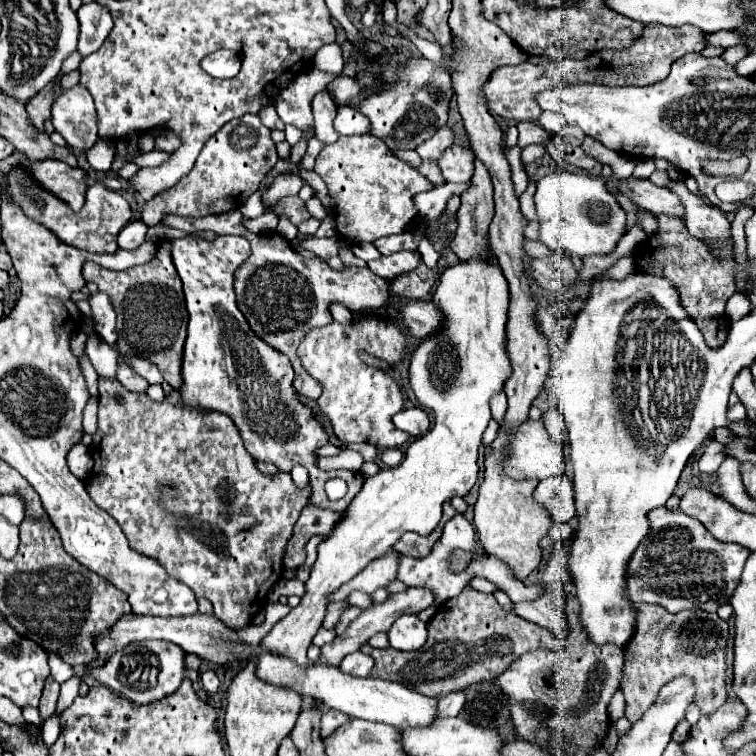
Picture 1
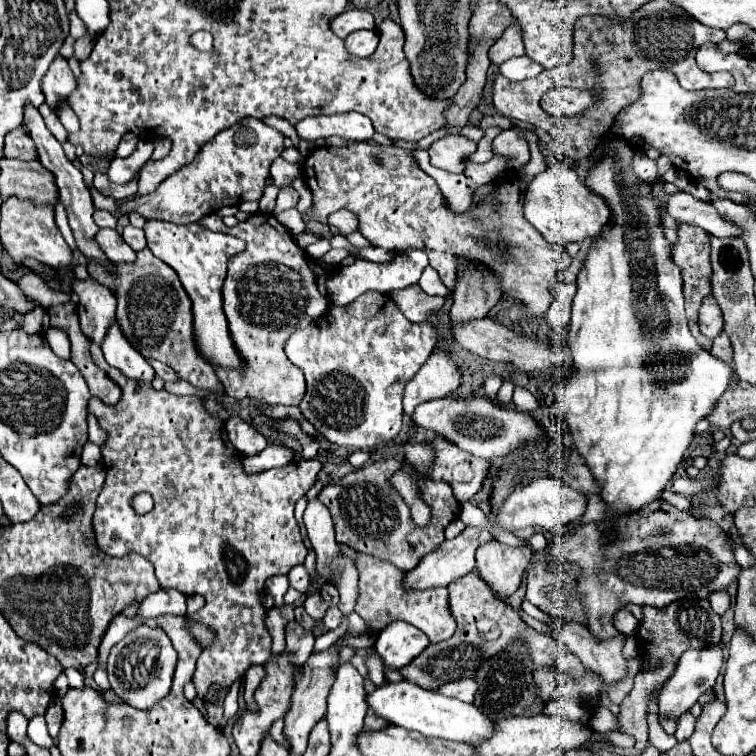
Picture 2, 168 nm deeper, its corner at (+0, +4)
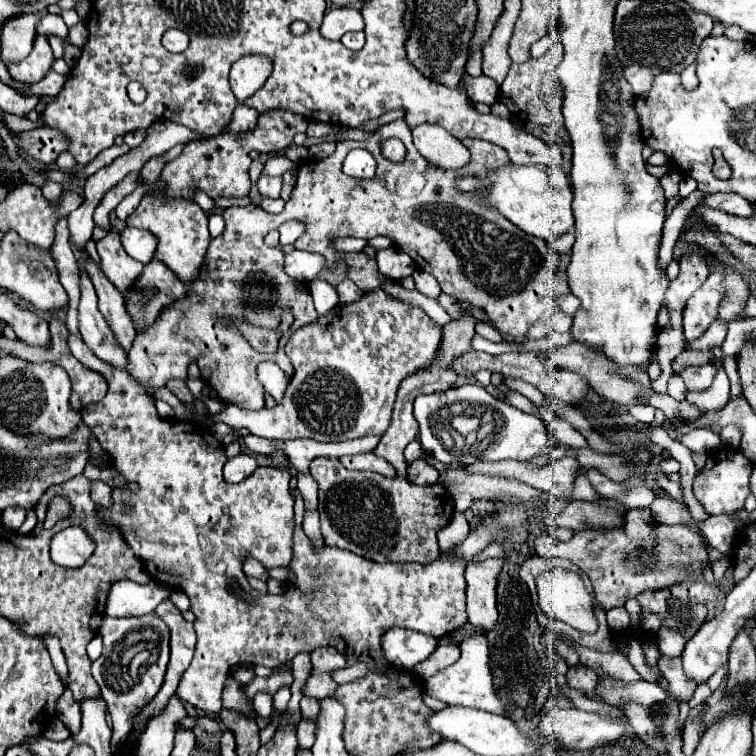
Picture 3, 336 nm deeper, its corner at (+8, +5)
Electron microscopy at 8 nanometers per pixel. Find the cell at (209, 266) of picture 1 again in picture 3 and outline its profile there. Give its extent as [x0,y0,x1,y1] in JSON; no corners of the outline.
[126,195,210,285]

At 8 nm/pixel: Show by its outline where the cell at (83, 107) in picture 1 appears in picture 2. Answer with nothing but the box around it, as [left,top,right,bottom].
[42,56,78,108]

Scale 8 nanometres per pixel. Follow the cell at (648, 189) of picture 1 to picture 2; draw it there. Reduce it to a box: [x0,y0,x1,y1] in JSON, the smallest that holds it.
[666,192,740,236]

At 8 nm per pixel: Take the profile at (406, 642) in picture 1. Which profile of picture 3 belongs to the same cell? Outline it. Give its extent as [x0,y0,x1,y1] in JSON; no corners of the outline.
[382,627,438,669]

